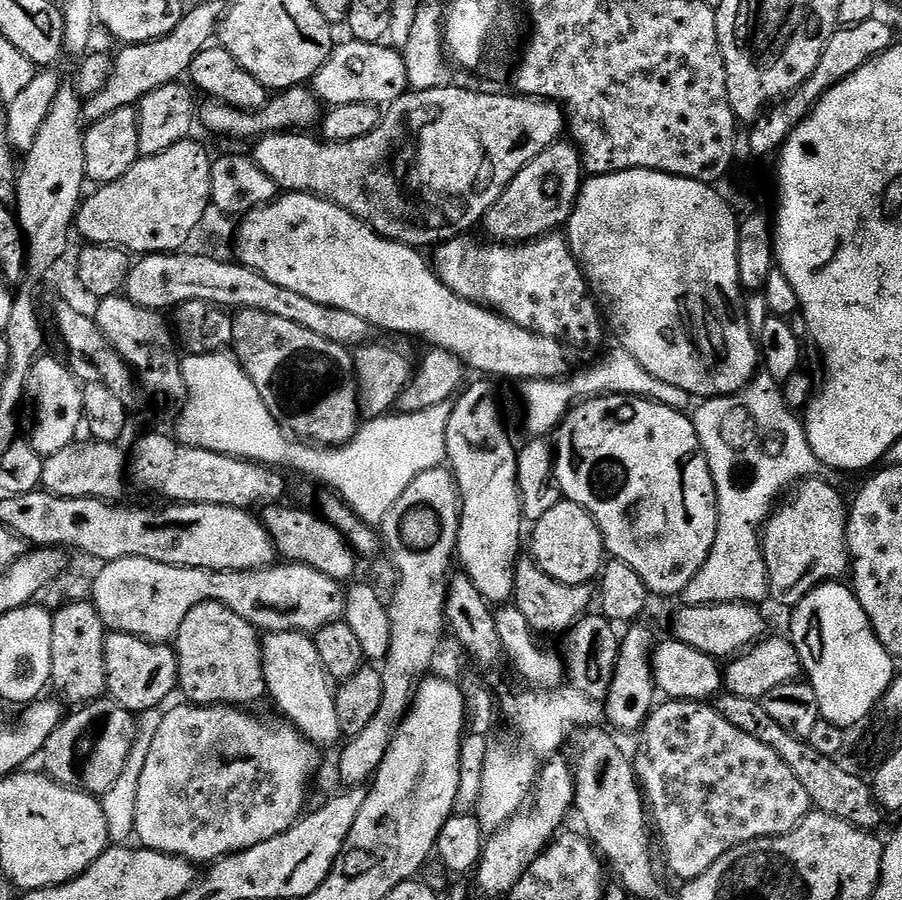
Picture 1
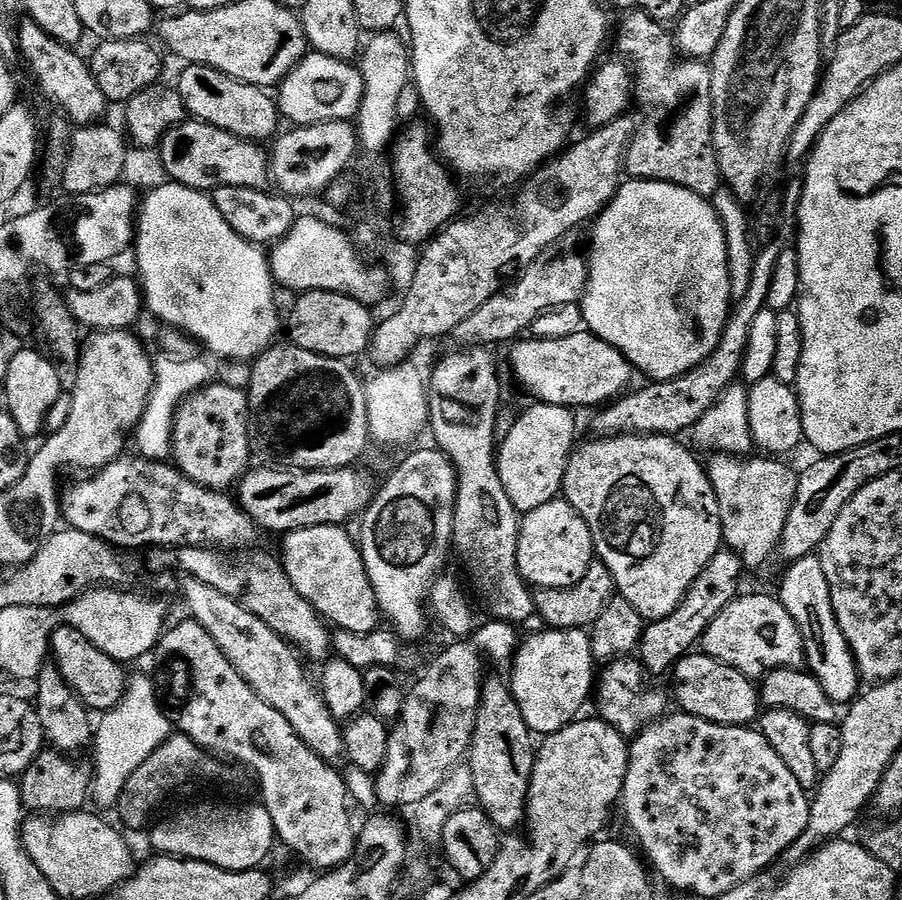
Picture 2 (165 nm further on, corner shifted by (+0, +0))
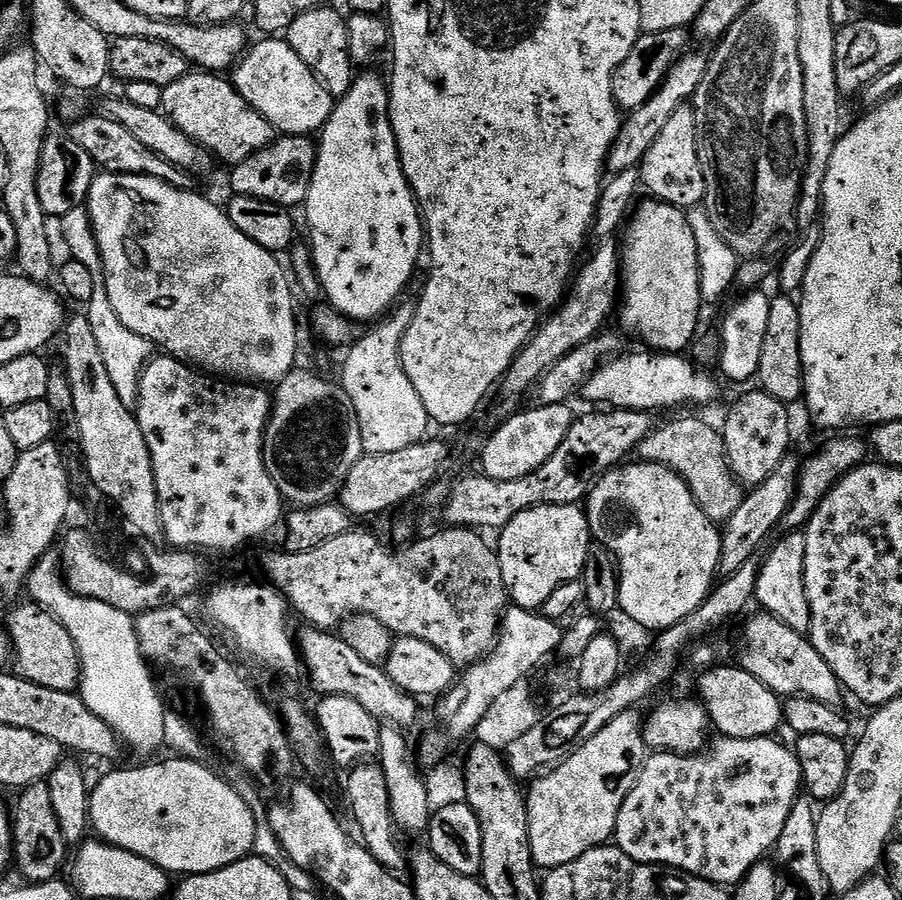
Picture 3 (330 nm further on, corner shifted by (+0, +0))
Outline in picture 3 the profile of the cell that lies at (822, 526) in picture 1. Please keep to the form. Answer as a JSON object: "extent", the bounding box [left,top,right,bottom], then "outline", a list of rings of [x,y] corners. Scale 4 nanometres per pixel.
{"extent":[638,416,746,521],"outline":[[[688,416],[685,420],[661,423],[639,444],[638,456],[641,461],[661,464],[682,476],[690,486],[690,494],[694,494],[698,506],[702,506],[704,513],[714,521],[728,520],[734,510],[742,506],[746,492],[728,465],[721,433],[704,420]]]}

